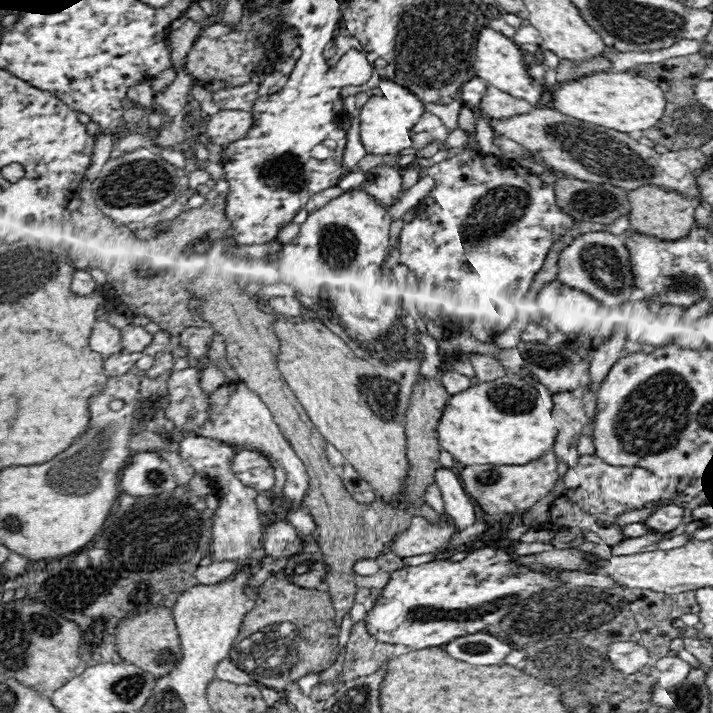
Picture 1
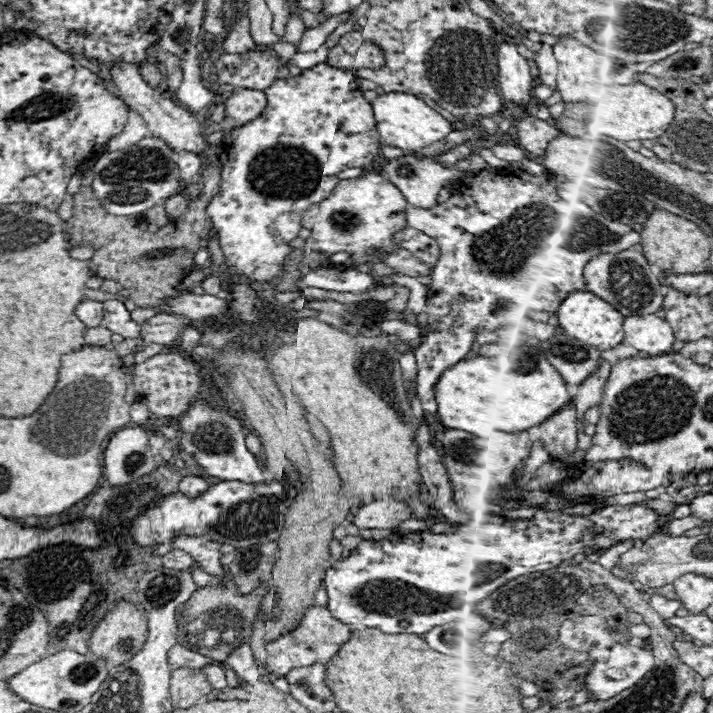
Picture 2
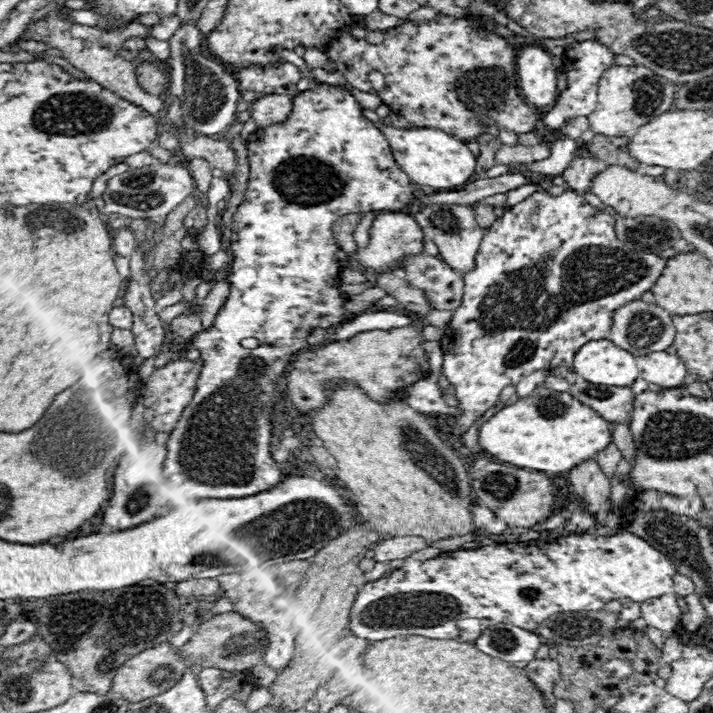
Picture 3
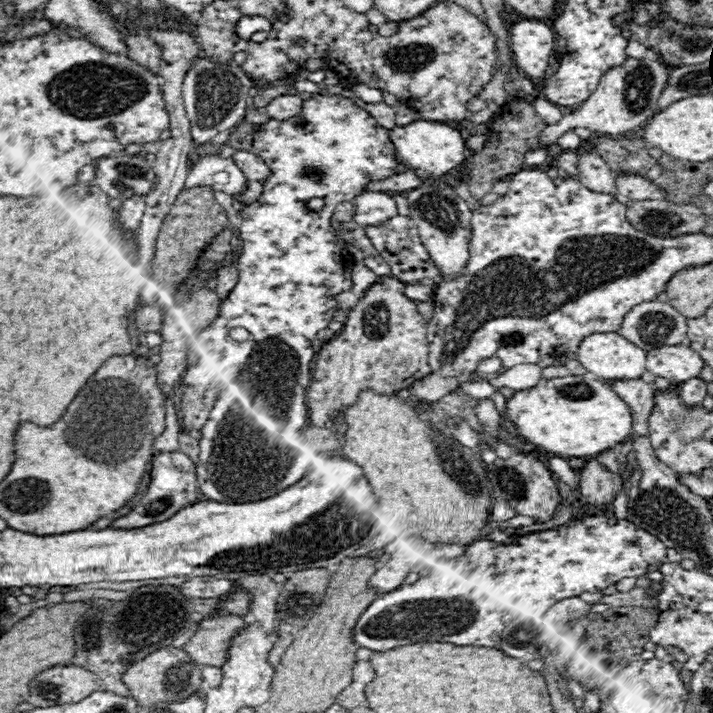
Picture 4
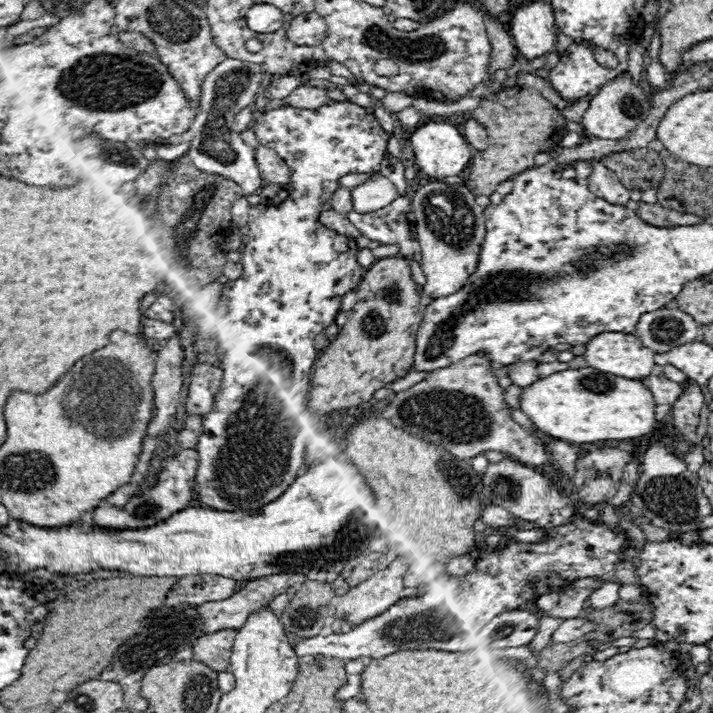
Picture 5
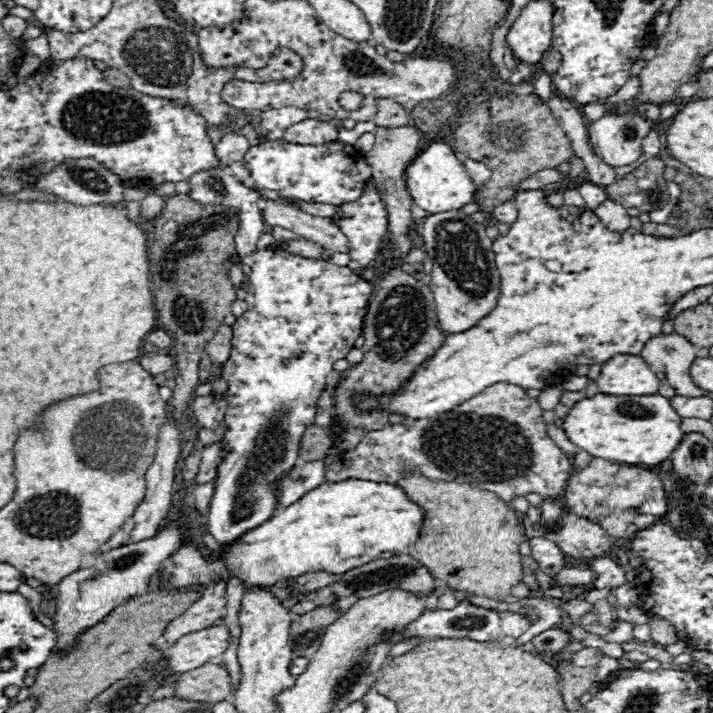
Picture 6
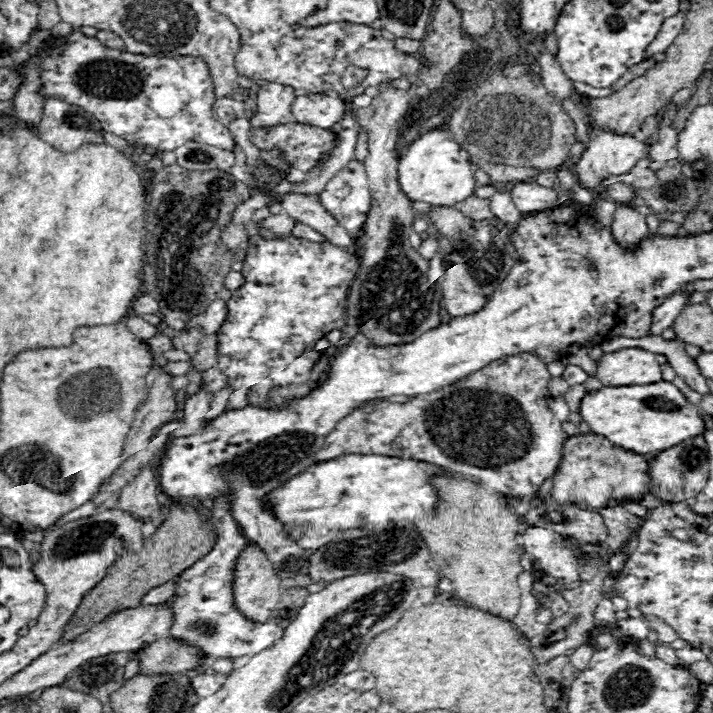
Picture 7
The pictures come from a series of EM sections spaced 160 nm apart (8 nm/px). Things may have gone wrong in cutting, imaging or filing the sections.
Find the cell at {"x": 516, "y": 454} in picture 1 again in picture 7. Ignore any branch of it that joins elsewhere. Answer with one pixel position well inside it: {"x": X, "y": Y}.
{"x": 644, "y": 419}

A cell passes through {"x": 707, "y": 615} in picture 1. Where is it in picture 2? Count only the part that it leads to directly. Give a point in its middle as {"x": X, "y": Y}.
{"x": 696, "y": 593}

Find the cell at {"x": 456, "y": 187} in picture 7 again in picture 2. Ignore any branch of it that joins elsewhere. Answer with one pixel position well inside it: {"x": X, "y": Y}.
{"x": 405, "y": 121}

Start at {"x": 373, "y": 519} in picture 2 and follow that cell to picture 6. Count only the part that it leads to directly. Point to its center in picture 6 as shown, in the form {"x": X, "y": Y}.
{"x": 355, "y": 648}

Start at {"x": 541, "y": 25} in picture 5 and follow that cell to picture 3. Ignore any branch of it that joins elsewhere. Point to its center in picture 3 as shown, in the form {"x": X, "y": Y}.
{"x": 538, "y": 78}

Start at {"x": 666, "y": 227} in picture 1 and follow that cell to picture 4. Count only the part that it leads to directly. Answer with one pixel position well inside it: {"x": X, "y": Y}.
{"x": 692, "y": 291}

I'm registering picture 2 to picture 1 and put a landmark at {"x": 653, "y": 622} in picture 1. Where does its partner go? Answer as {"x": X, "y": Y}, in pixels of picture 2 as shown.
{"x": 625, "y": 616}

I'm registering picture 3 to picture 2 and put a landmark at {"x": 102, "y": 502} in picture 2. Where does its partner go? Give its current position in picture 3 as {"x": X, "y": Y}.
{"x": 110, "y": 531}

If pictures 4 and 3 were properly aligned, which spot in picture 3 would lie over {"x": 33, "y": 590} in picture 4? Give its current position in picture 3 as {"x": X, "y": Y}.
{"x": 9, "y": 600}

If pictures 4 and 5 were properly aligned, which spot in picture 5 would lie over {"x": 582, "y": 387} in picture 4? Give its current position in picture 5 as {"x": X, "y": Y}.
{"x": 583, "y": 378}

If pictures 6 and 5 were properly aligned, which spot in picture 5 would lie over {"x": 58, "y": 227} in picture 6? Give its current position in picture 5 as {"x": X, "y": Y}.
{"x": 73, "y": 188}

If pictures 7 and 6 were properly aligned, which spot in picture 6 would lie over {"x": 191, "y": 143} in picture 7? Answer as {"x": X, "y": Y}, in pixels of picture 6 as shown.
{"x": 195, "y": 171}

